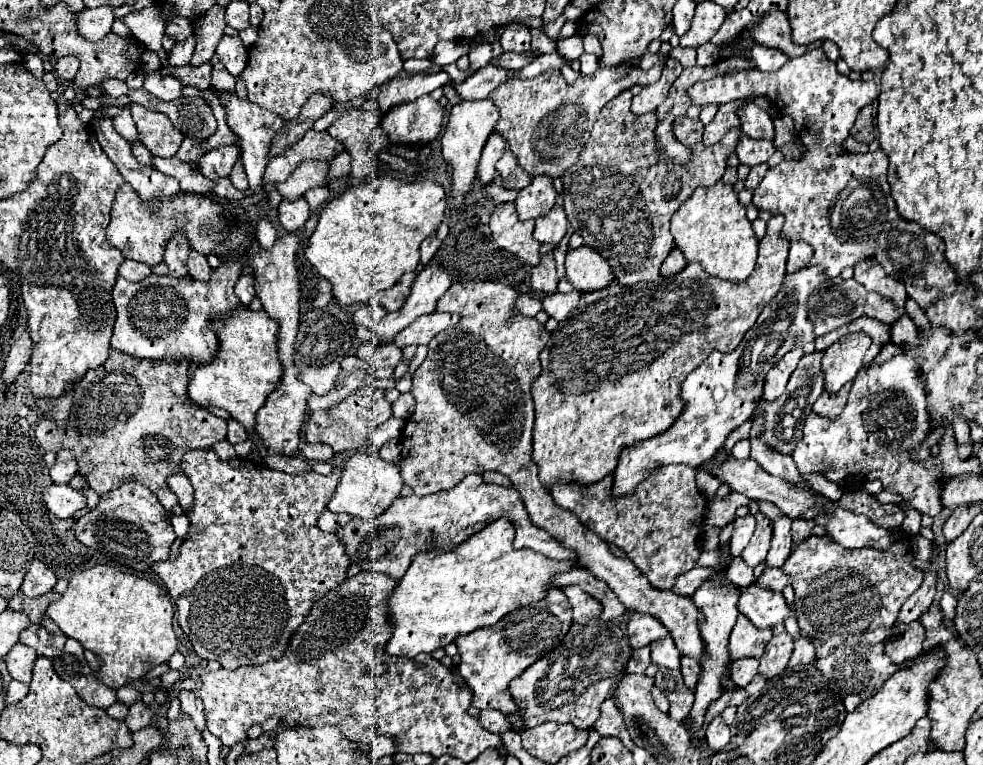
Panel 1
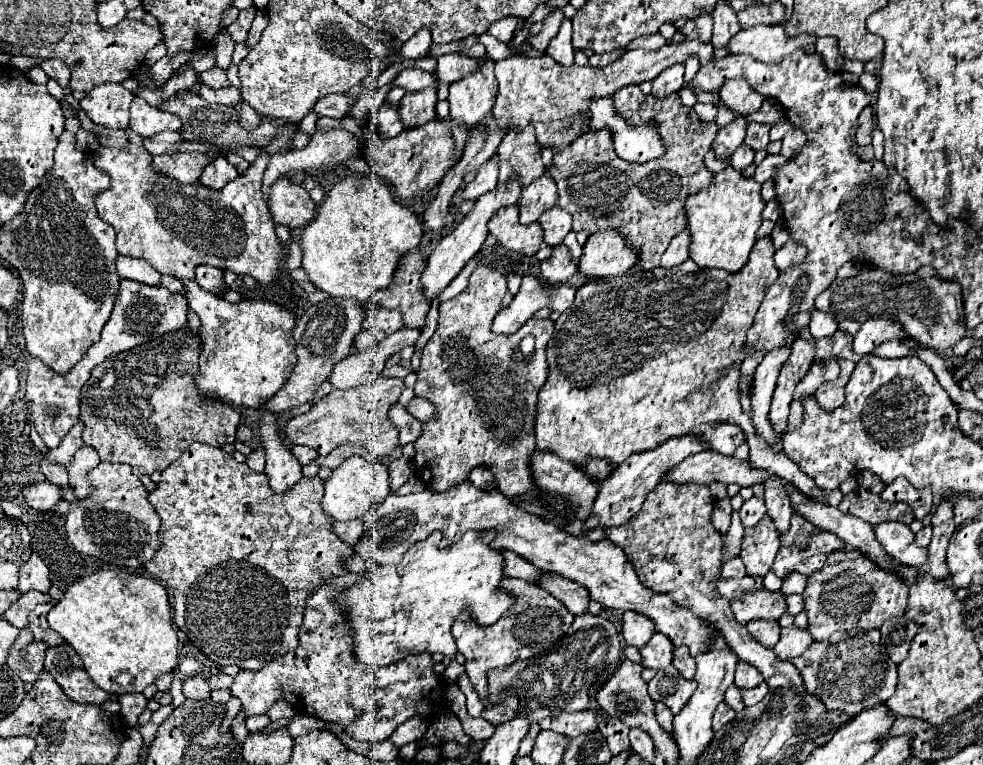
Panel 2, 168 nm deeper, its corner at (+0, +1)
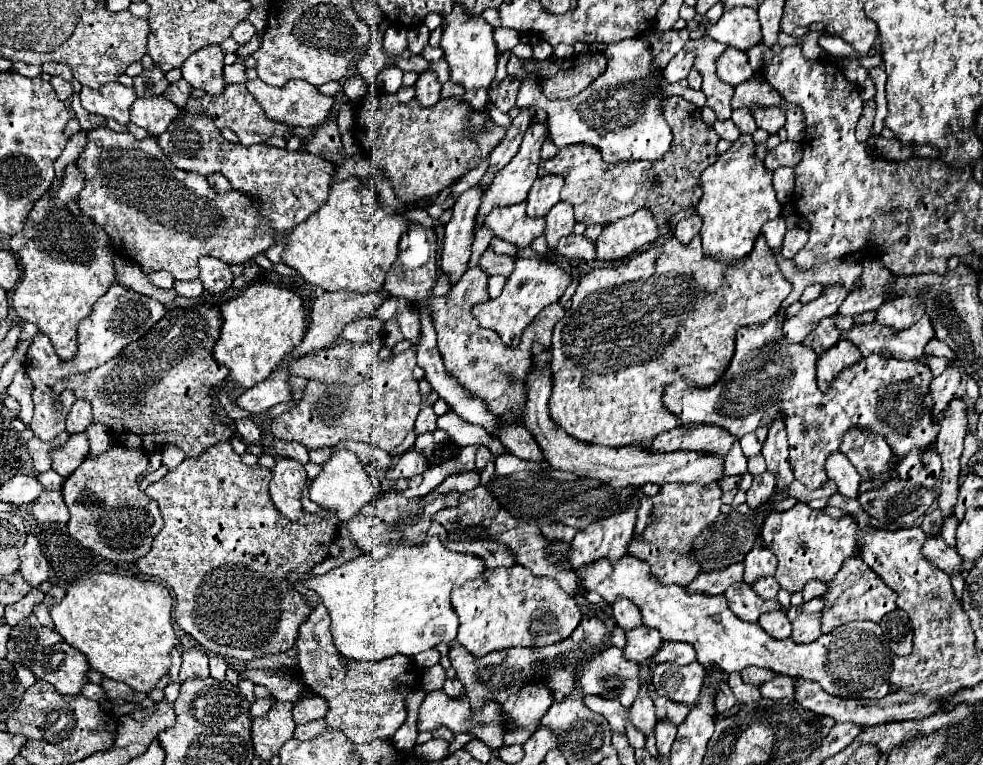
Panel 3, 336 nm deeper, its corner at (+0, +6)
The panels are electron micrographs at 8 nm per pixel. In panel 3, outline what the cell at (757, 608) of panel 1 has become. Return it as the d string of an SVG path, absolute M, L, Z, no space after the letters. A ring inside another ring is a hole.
M734 583L726 589L728 607L738 619L742 621L758 621L758 617L766 611L778 611L782 605L776 599L762 599L758 597L746 583Z

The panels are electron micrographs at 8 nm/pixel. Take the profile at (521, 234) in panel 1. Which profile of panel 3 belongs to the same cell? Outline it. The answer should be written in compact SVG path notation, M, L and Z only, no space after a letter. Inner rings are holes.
M526 203L494 207L486 217L484 225L494 231L496 237L514 243L516 247L524 249L530 247L536 237L544 233L544 219L542 217L528 217Z

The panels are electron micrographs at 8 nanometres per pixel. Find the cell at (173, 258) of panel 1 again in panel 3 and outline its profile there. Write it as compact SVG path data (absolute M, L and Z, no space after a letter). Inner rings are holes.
M254 283L240 297L224 303L218 309L222 315L222 327L220 327L220 337L212 349L212 355L218 365L224 365L230 369L232 383L242 389L250 389L254 383L268 379L270 373L280 363L280 359L286 353L290 353L304 339L304 333L306 333L306 311L304 311L302 299L296 293L288 289L280 289L272 283Z

